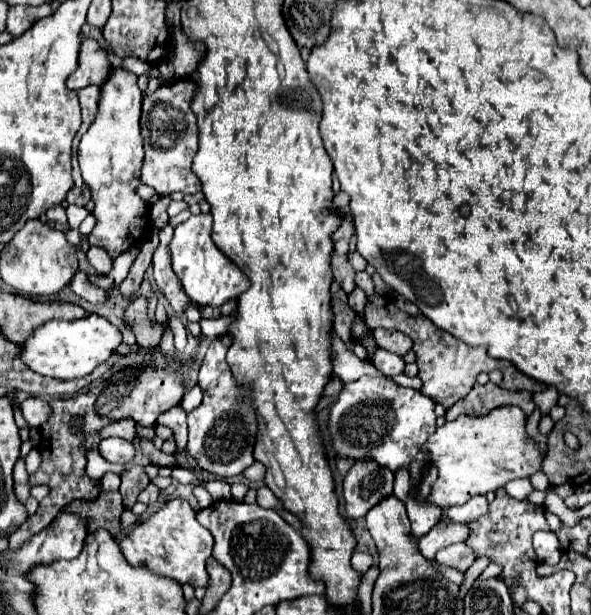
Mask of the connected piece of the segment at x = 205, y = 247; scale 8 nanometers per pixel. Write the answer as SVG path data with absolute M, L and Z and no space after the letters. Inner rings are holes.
M211 214L191 216L187 222L175 228L175 236L169 244L173 270L183 284L189 300L203 306L221 306L227 300L237 298L249 288L249 278L229 260L225 258L211 240Z

